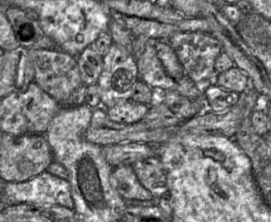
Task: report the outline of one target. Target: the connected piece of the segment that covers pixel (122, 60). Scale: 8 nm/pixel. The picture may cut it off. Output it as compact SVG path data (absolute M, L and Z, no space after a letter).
M113 43L103 57L102 71L96 83L100 88L100 107L108 109L131 100L135 84L139 80L133 54Z

